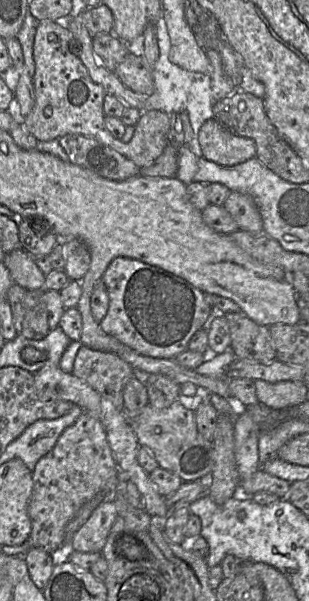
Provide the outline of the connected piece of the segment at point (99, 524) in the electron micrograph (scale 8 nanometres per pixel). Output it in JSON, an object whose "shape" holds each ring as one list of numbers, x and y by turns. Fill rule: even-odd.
{"shape":[[114,500,102,502,74,534,70,541,70,550,84,553,101,552,117,516]]}

